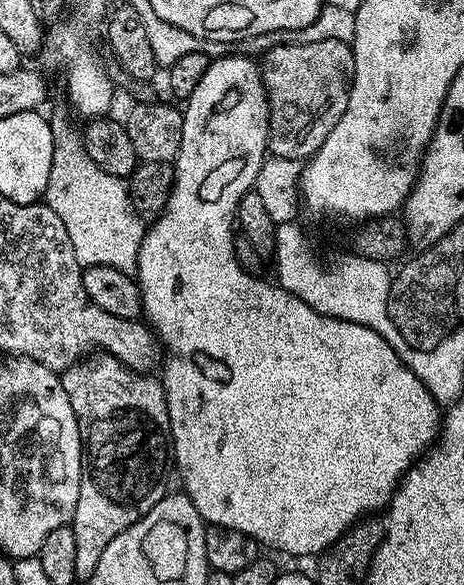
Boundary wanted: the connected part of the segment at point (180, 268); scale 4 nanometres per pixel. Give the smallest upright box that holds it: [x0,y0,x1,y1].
[136,55,444,557]

